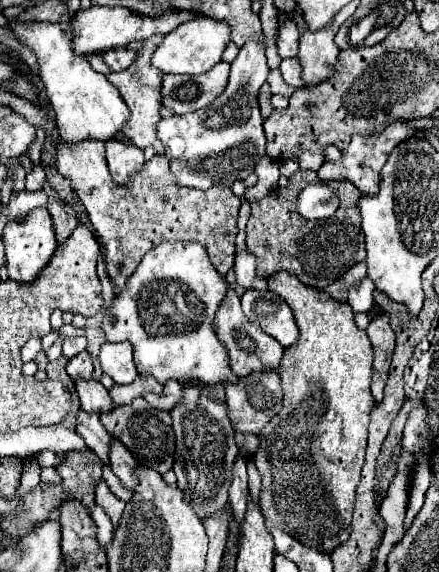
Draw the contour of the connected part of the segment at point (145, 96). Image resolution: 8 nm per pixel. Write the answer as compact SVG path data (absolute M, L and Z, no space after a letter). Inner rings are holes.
M152 35L152 37L146 39L144 45L138 49L138 59L134 59L134 63L130 65L130 69L118 71L118 73L110 73L110 75L108 75L108 81L112 81L112 83L118 87L122 99L126 101L126 105L128 105L128 109L130 109L130 119L128 119L128 123L124 123L122 133L124 133L136 147L142 147L142 149L144 149L144 147L152 145L158 153L164 151L160 139L156 137L156 123L160 121L160 107L162 107L162 103L160 103L160 99L162 99L160 89L162 89L162 77L164 77L164 73L162 73L162 71L156 71L156 67L152 67L150 57L152 57L152 53L156 51L156 47L162 43L162 39L164 39L164 35Z

